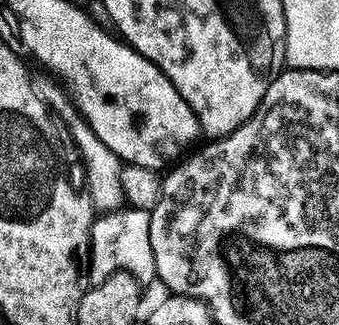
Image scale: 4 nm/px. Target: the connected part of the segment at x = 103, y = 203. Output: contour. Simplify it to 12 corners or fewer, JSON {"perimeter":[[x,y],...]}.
{"perimeter":[[50,75],[31,85],[67,128],[99,214],[122,209],[122,160],[93,133],[66,87]]}

